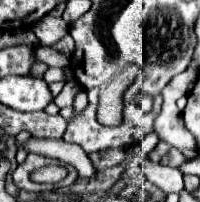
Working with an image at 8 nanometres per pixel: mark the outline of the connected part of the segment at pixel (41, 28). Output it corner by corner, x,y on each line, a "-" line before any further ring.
43,16
37,24
33,24
33,32
41,46
53,46
55,42
69,33
69,24
63,18

